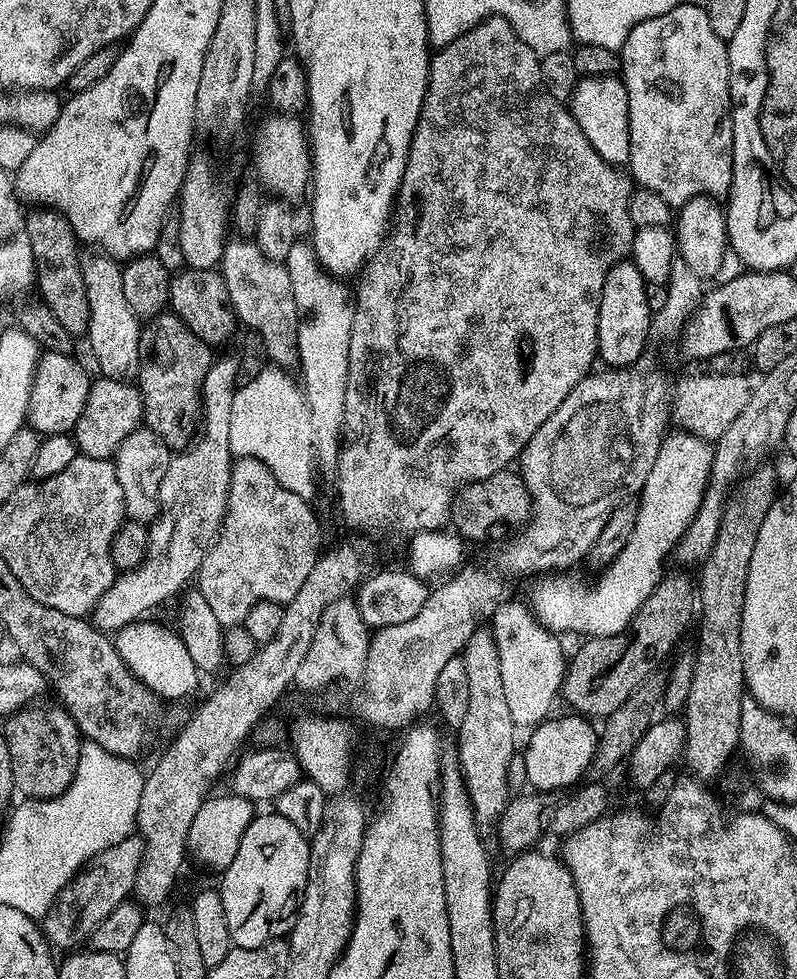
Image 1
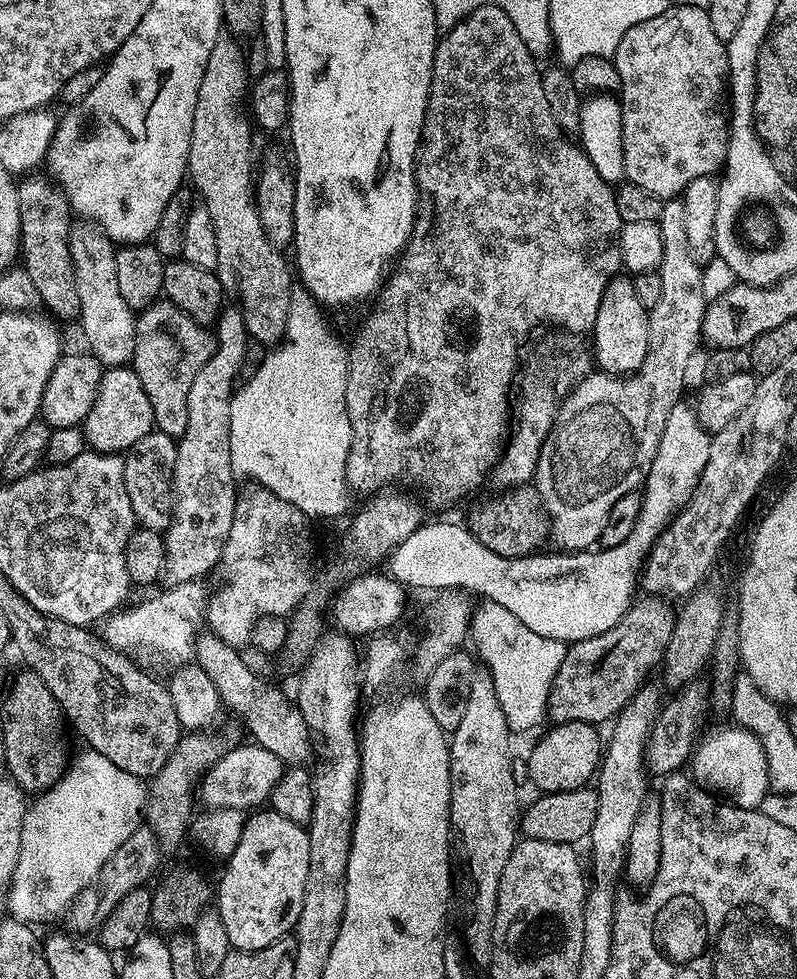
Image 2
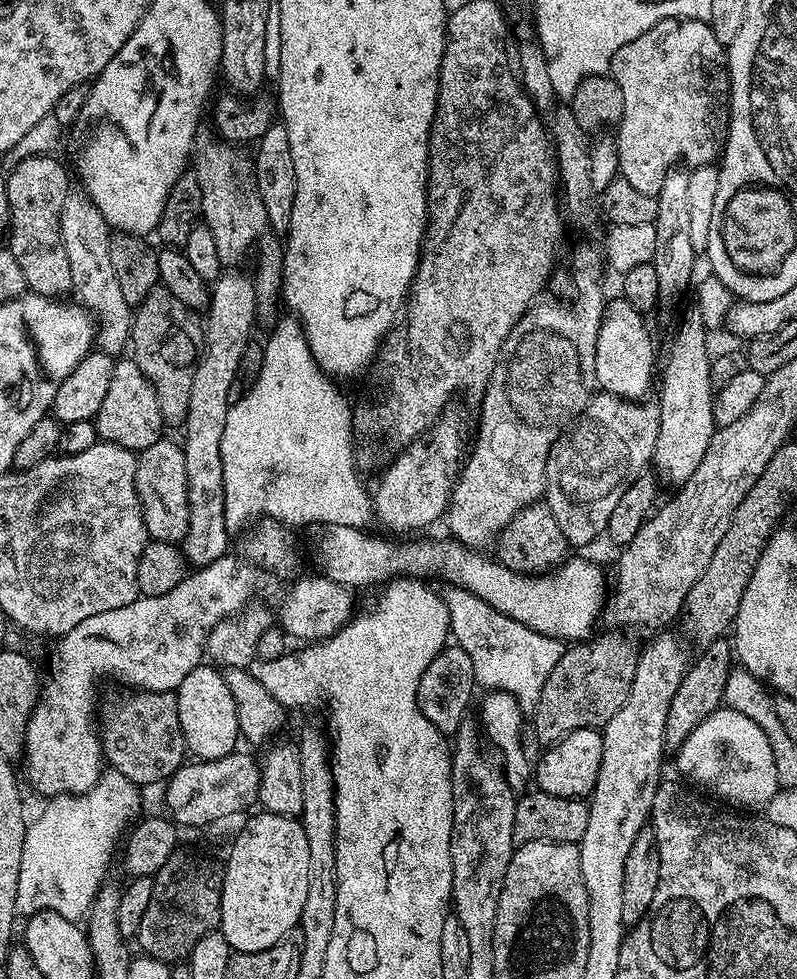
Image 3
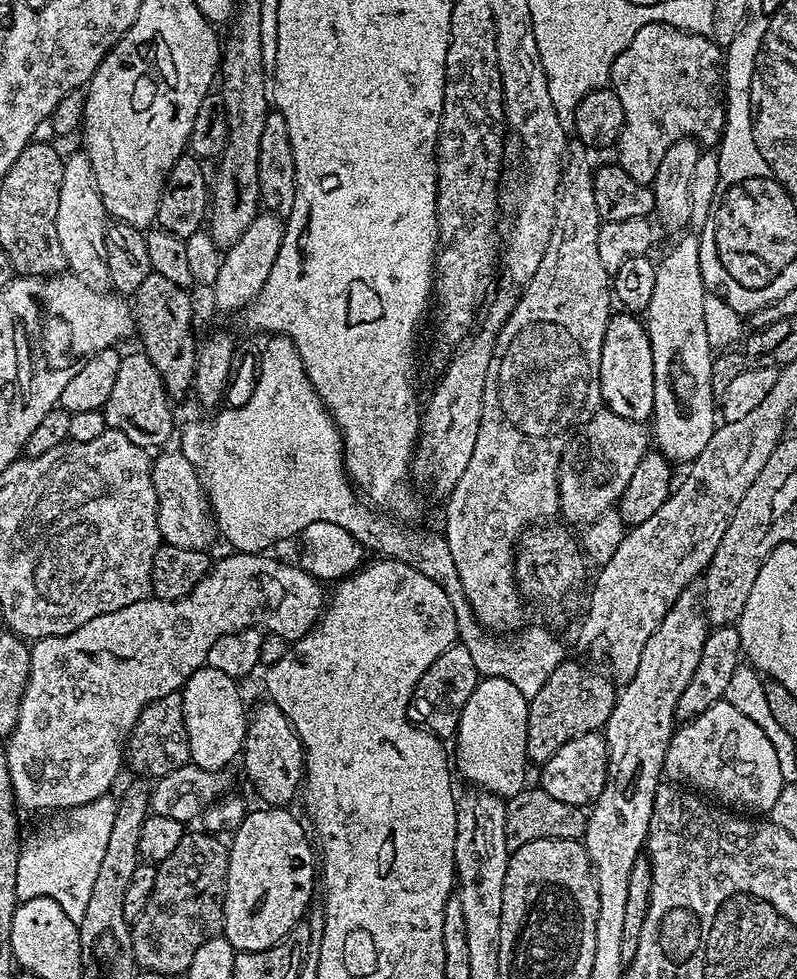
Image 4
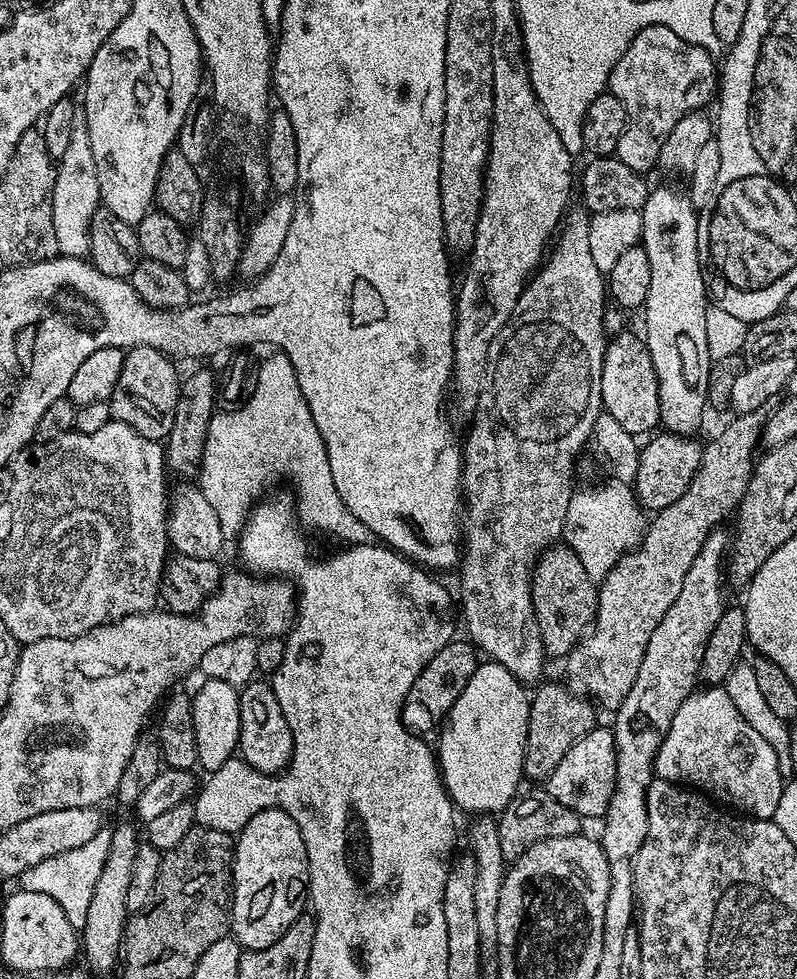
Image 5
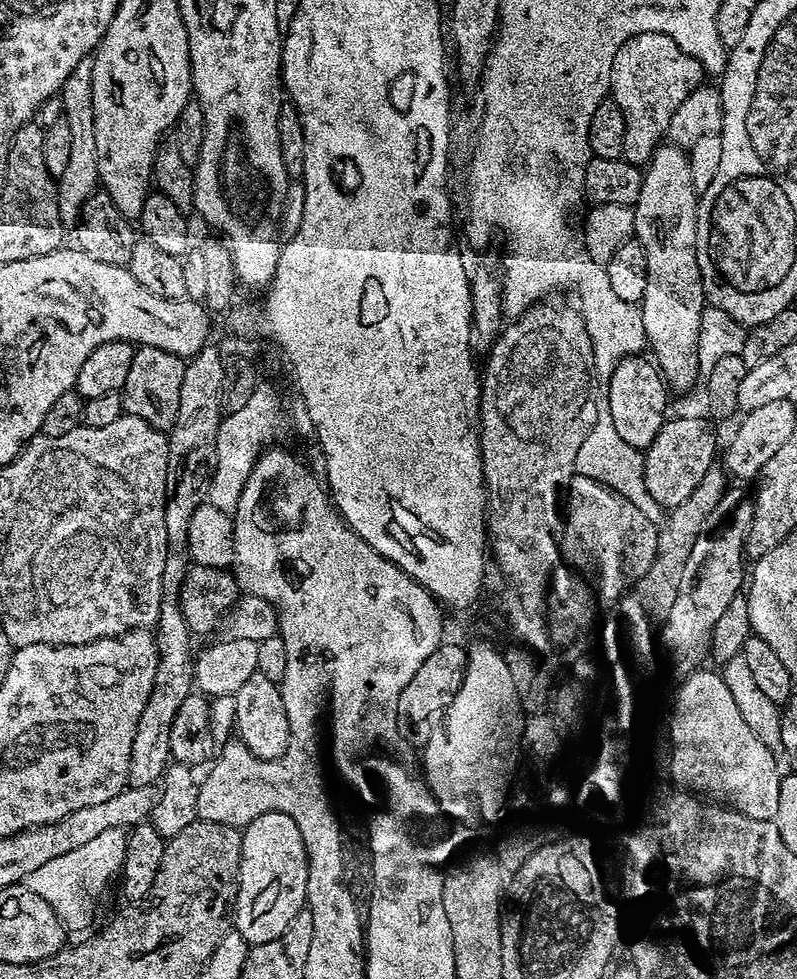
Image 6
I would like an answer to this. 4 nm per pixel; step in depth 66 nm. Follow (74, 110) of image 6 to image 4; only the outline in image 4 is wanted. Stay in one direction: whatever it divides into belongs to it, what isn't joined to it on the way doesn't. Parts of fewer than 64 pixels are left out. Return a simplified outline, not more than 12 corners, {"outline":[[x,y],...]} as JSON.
{"outline":[[82,150],[64,156],[58,242],[67,271],[108,284],[108,211]]}

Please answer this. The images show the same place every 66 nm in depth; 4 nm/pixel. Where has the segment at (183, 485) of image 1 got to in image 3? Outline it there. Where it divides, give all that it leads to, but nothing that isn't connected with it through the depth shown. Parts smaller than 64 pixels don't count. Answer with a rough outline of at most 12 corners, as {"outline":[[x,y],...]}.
{"outline":[[221,271],[182,447],[189,565],[229,551],[222,429],[257,323],[253,277]]}

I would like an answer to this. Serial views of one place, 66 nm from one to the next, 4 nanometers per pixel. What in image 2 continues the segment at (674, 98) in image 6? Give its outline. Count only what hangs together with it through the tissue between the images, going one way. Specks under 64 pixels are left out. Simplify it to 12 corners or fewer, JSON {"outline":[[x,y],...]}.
{"outline":[[707,8],[616,47],[624,174],[662,202],[728,159]]}

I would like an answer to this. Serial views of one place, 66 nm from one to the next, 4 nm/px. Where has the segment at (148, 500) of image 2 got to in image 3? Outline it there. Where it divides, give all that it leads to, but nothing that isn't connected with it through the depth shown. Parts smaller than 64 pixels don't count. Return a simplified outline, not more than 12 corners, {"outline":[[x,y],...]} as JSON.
{"outline":[[168,438],[136,457],[149,537],[183,541],[190,522],[183,447]]}

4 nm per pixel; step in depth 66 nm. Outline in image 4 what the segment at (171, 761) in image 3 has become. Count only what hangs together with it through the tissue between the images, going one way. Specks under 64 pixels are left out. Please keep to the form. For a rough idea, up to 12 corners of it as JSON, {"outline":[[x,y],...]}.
{"outline":[[184,697],[142,710],[126,764],[159,778],[190,763]]}

